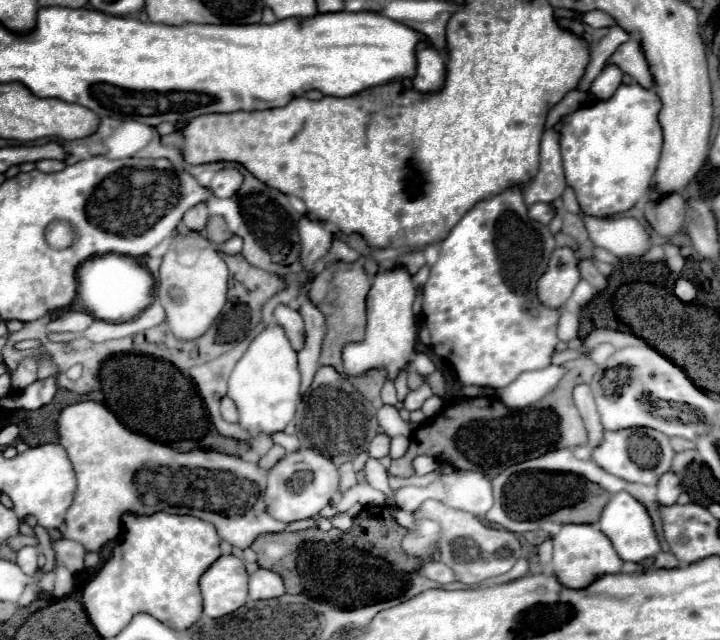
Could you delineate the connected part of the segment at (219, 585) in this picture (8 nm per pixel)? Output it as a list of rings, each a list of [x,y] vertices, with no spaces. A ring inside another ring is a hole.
[[[234,555],[216,559],[200,579],[204,613],[224,617],[248,601],[248,573],[244,561]]]

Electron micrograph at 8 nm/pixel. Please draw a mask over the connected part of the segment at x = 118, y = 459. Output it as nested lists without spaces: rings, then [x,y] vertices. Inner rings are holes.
[[[84,401],[66,407],[58,419],[58,435],[60,435],[60,445],[66,449],[78,477],[76,497],[72,507],[68,509],[66,527],[62,533],[66,539],[82,543],[88,551],[100,551],[102,545],[106,545],[108,541],[120,535],[124,513],[154,515],[158,511],[164,511],[176,515],[194,515],[198,519],[212,523],[220,539],[240,549],[250,547],[252,541],[262,533],[284,531],[284,523],[272,519],[264,509],[262,491],[266,489],[266,475],[260,471],[256,463],[224,455],[218,451],[194,449],[188,453],[180,453],[168,445],[154,443],[144,435],[128,431],[114,417],[114,413],[110,413],[102,403],[96,401]]]

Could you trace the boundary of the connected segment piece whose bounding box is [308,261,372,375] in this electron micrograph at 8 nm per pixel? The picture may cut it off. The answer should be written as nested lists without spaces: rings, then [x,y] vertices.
[[[330,263],[316,279],[312,281],[312,287],[308,291],[308,297],[316,307],[320,307],[322,315],[326,317],[326,335],[322,341],[322,353],[320,353],[320,365],[332,365],[340,375],[344,375],[342,369],[342,347],[350,341],[362,341],[366,331],[366,295],[370,291],[370,279],[362,267],[362,263]]]

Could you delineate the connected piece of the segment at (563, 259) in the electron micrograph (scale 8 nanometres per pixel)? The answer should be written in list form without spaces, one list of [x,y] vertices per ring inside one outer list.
[[[556,249],[550,257],[548,271],[538,281],[538,297],[548,307],[562,307],[580,281],[580,257],[570,249]]]

